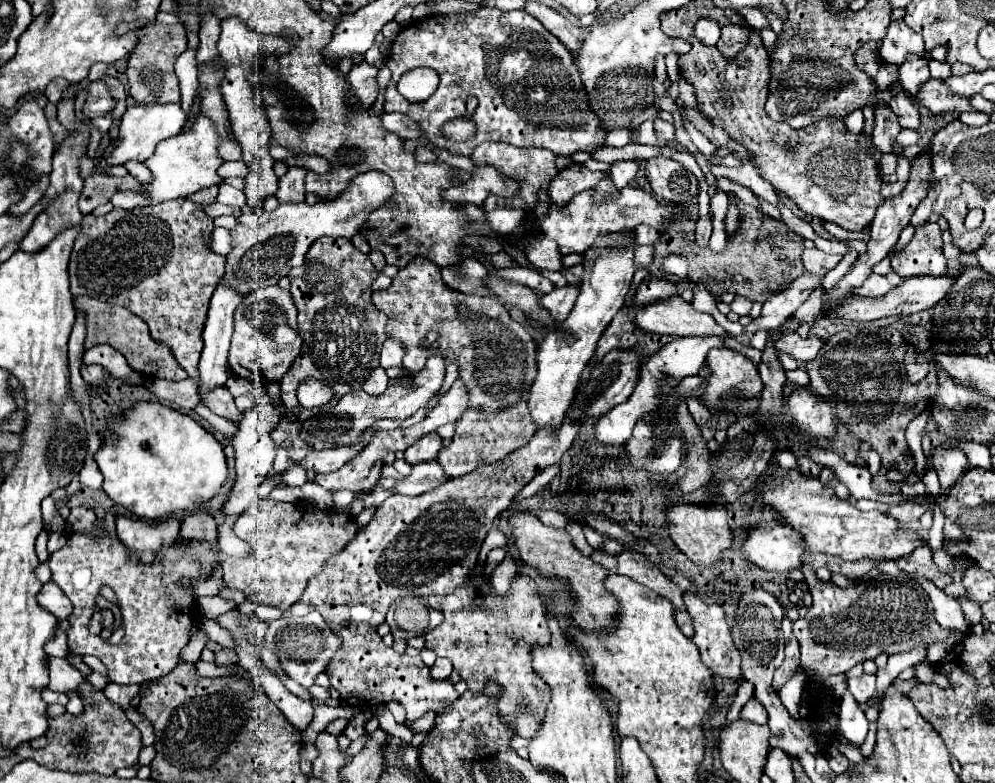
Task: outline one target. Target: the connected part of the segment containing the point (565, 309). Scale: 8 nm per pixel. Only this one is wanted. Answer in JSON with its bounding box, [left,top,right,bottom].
[542,286,578,324]

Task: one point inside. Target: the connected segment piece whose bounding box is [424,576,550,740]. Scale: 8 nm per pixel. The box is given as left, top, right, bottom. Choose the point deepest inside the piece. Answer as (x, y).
(486, 638)

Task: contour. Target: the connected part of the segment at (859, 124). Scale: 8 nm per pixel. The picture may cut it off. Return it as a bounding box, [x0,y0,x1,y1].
[842,110,864,134]

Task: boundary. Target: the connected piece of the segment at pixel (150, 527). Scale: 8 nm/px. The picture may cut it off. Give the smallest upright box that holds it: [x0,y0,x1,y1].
[116,516,180,564]

